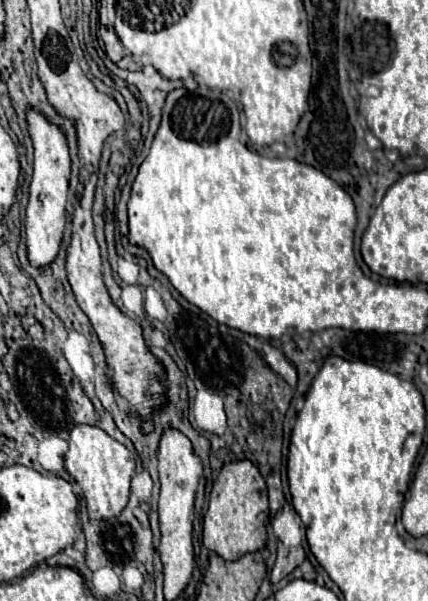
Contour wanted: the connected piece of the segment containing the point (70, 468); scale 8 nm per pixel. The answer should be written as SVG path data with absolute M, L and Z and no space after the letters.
M75 425L69 437L69 451L65 455L65 471L83 489L87 511L91 519L119 517L129 501L129 481L135 471L135 457L131 451L111 439L103 429L93 425Z

